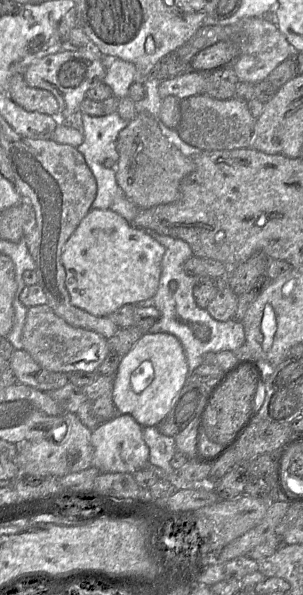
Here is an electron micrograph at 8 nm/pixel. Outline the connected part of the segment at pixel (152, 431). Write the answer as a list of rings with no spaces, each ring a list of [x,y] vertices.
[[[156,426],[143,427],[143,439],[149,447],[149,465],[157,474],[158,479],[165,479],[177,490],[202,487],[206,482],[193,482],[179,475],[170,465],[176,452],[174,436],[166,436]]]

